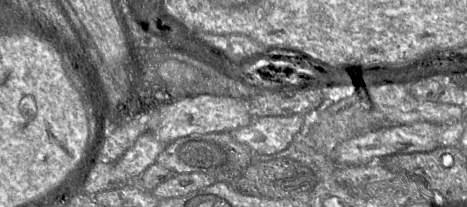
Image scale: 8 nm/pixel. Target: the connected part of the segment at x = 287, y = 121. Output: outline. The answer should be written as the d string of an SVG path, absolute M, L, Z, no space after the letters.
M294 114L290 116L264 116L253 120L242 128L223 133L230 133L233 139L245 144L255 155L275 154L286 149L300 135L304 126L305 116Z

